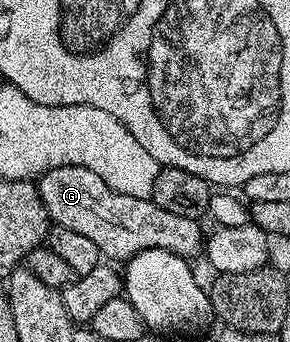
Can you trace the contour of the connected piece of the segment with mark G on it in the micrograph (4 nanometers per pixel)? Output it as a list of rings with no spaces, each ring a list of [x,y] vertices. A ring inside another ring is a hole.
[[[58,166],[39,177],[38,187],[49,221],[86,235],[97,246],[101,257],[109,261],[127,262],[147,248],[192,258],[199,248],[201,251],[205,247],[206,236],[200,233],[200,220],[170,214],[170,210],[162,210],[152,199],[118,194],[118,190],[106,186],[106,182],[102,182],[94,170],[86,170],[86,166]]]

